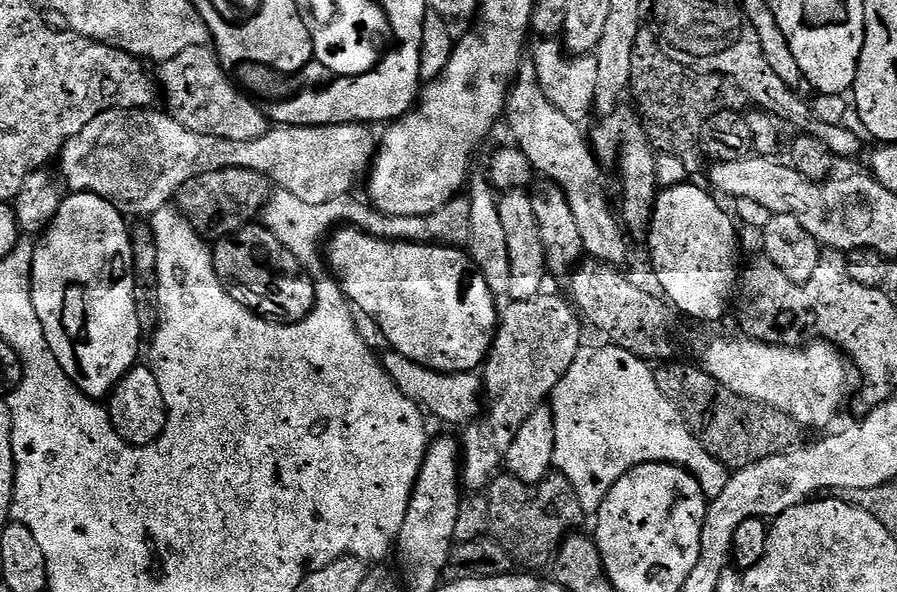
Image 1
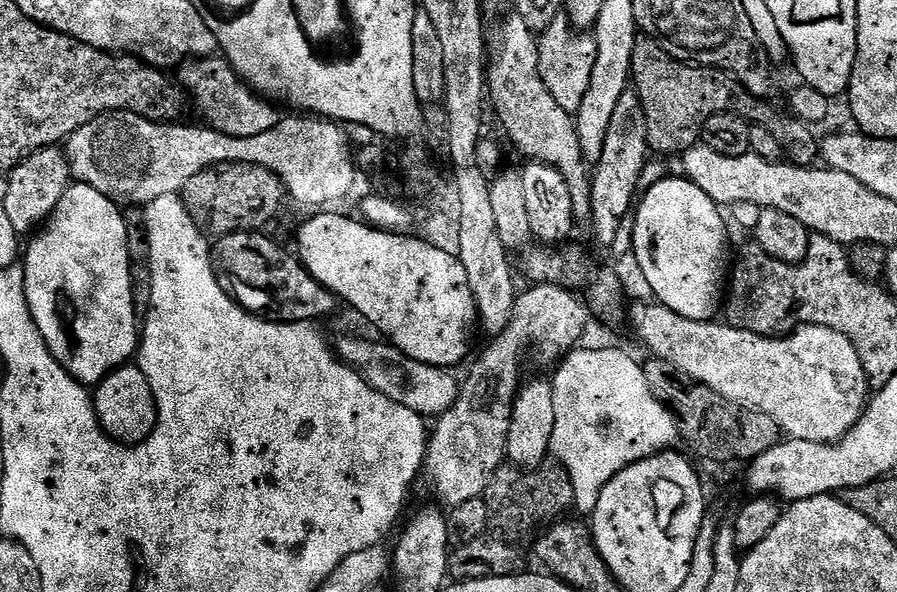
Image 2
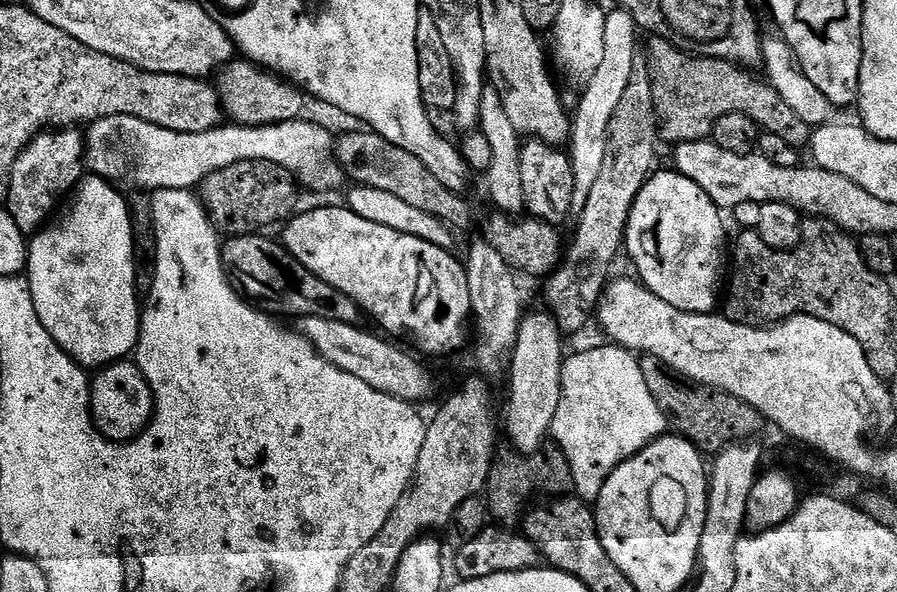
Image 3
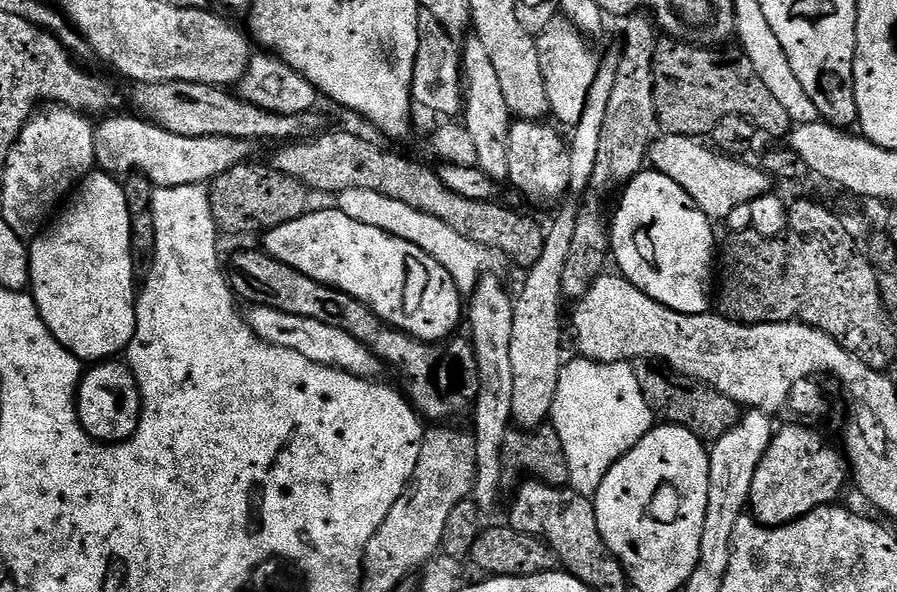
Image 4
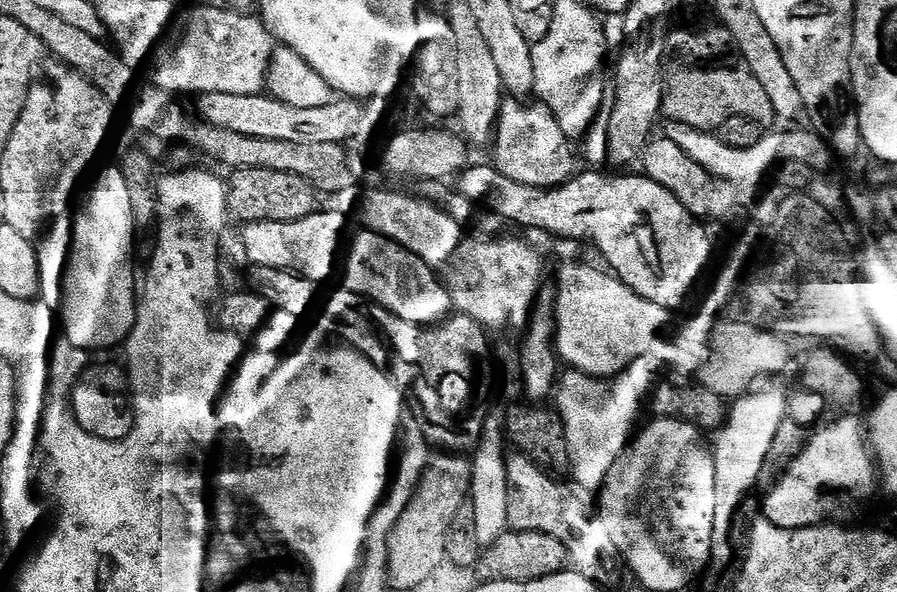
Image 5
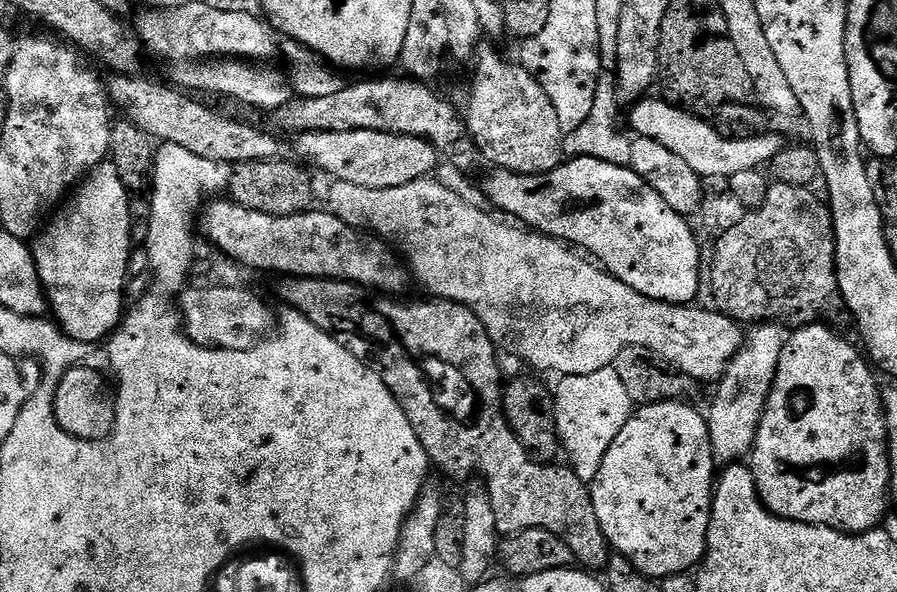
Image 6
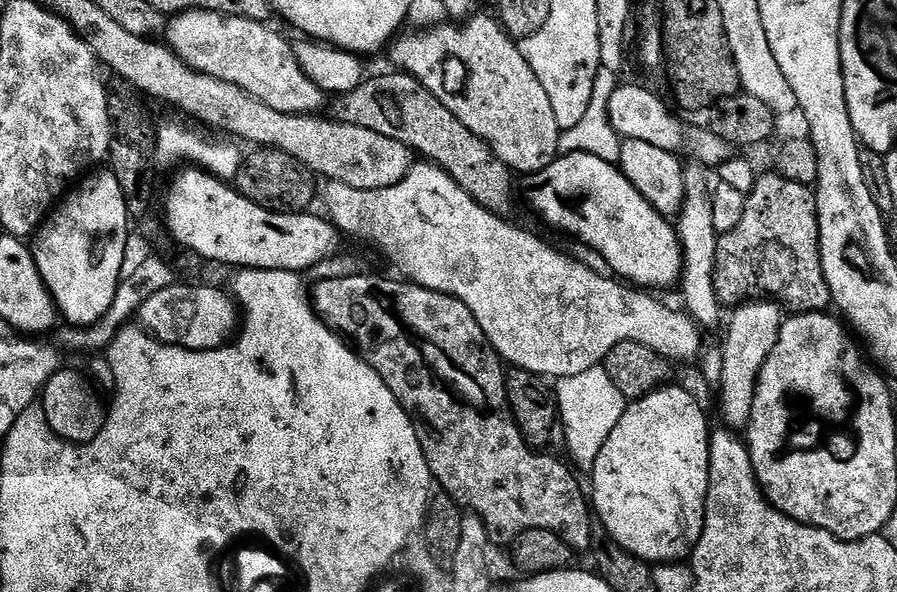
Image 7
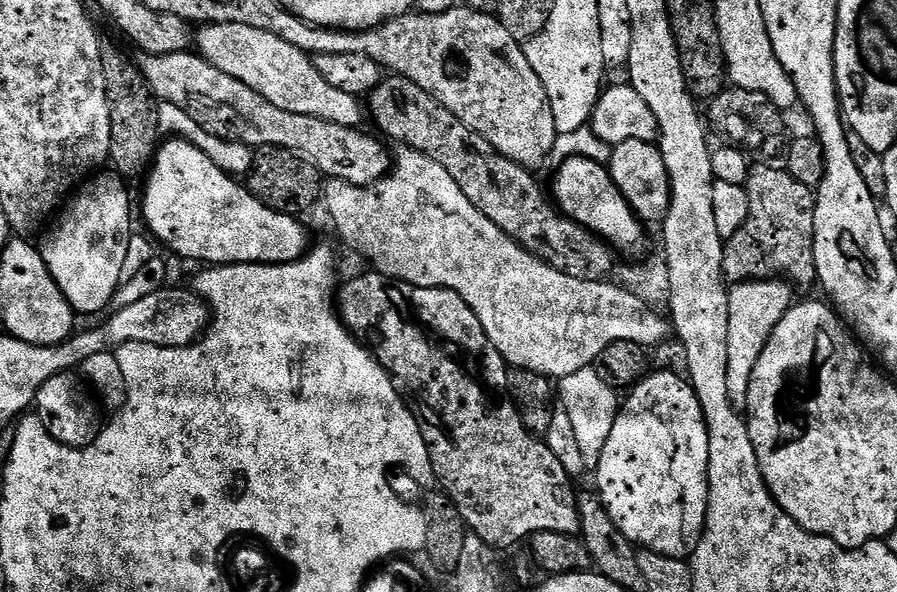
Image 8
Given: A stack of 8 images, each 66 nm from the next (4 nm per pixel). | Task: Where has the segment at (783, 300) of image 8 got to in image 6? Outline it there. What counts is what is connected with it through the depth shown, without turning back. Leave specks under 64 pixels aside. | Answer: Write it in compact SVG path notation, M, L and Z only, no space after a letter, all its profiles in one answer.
M760 322L753 328L756 329L747 333L744 347L729 362L715 385L716 397L712 400L712 409L706 412L712 454L724 466L743 461L751 453L768 395L772 392L780 355L789 337L785 325L779 322Z

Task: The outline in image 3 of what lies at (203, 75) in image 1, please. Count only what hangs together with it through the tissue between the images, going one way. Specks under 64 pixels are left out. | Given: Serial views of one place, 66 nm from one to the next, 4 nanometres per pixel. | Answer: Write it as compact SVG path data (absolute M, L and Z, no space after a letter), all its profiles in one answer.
M243 58L233 59L232 63L224 65L219 76L220 84L218 83L218 91L220 93L220 106L223 115L227 119L229 116L232 119L229 121L235 122L237 125L246 128L261 128L263 124L281 124L282 122L299 120L305 115L304 100L306 101L306 96L301 89L279 75L263 70Z

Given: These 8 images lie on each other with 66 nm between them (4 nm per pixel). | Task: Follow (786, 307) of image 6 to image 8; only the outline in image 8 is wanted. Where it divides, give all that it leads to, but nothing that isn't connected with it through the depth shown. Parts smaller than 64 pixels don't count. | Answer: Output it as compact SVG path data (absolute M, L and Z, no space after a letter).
M755 165L746 183L750 210L746 222L724 246L724 278L733 285L747 280L783 278L793 285L808 288L817 283L814 266L813 189L796 181L783 167Z

